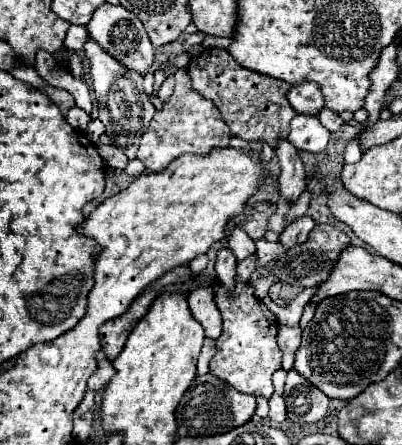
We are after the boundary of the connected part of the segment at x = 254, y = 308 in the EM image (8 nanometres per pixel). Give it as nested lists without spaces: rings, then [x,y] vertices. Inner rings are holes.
[[[217,280],[211,284],[215,286],[215,302],[223,316],[223,334],[217,338],[217,354],[211,360],[211,372],[243,394],[269,398],[273,394],[271,376],[281,368],[283,356],[275,340],[277,318],[273,318],[269,308],[253,296],[253,288],[249,284],[237,282],[233,296],[227,296],[225,288]]]

